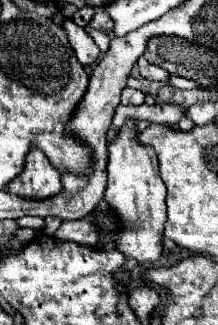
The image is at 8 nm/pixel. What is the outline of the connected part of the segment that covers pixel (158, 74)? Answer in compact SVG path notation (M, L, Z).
M139 58L139 60L137 60L137 64L139 64L139 70L141 70L141 76L145 76L145 78L149 78L149 80L169 82L169 72L167 72L167 70L163 70L163 68L159 68L159 66L149 64L145 58Z

